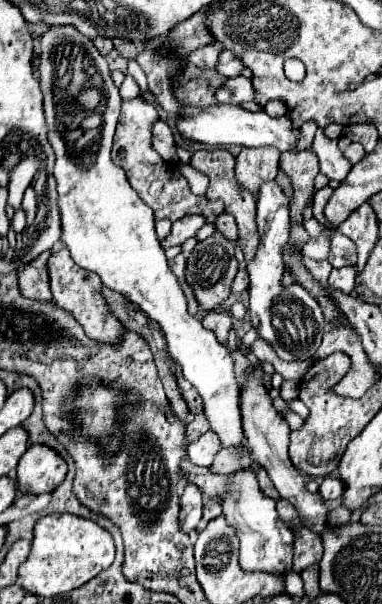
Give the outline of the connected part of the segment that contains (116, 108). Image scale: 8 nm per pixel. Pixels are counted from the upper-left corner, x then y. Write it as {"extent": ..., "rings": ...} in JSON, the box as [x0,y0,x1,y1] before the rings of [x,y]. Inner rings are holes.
{"extent":[38,25,244,447],"rings":[[[72,25],[48,27],[48,31],[44,31],[38,37],[38,47],[40,47],[38,71],[40,71],[40,89],[44,95],[48,141],[56,153],[54,177],[58,183],[58,209],[60,209],[60,221],[62,221],[60,241],[68,247],[76,265],[98,273],[102,283],[108,289],[118,291],[128,301],[132,301],[138,309],[142,309],[152,321],[158,321],[162,325],[172,359],[182,367],[184,379],[190,381],[194,389],[200,393],[200,397],[204,399],[204,413],[210,421],[210,429],[220,435],[220,441],[224,443],[224,447],[242,445],[244,433],[242,433],[242,417],[240,417],[240,387],[234,377],[234,361],[230,357],[230,351],[226,345],[218,343],[212,331],[204,329],[202,323],[196,321],[186,311],[186,299],[184,299],[182,287],[174,277],[174,273],[168,269],[168,259],[156,237],[154,215],[150,207],[130,187],[126,173],[120,167],[116,167],[112,161],[112,137],[118,123],[122,99],[118,95],[118,87],[110,77],[110,69],[104,55],[94,47],[92,39],[82,35]],[[92,75],[100,75],[102,85],[88,87],[86,83]],[[88,93],[94,93],[96,97],[88,101]],[[88,103],[94,103],[94,129],[92,129],[92,115],[78,117],[80,113],[88,111],[86,107]]]}

